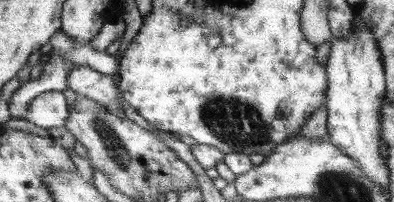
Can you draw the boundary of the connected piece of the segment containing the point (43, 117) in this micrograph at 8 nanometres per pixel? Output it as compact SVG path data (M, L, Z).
M62 91L41 94L29 106L27 120L45 130L57 128L62 130L70 116L71 106Z

